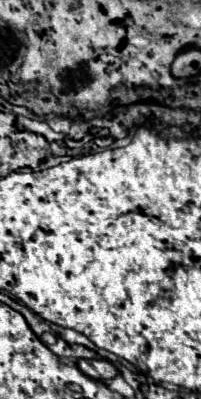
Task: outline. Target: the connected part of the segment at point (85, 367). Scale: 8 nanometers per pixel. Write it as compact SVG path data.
M78 360L78 368L92 380L110 380L120 374L108 360Z

